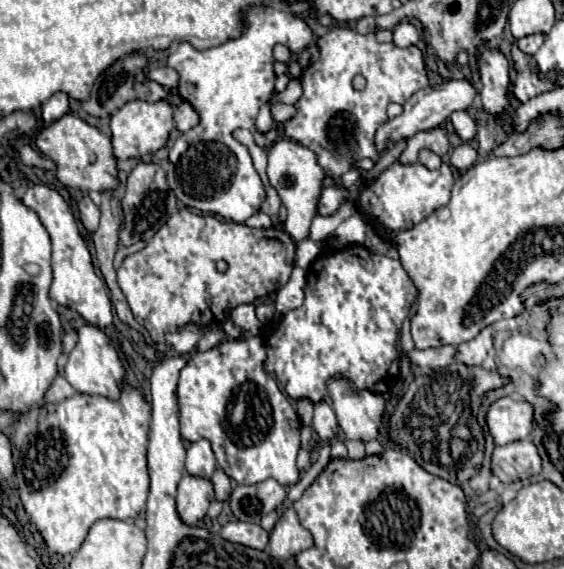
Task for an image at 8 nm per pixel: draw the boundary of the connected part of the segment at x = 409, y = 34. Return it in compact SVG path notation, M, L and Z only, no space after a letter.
M402 20L396 28L394 28L394 44L400 48L406 46L414 46L418 44L422 38L422 32L410 22L410 20Z

